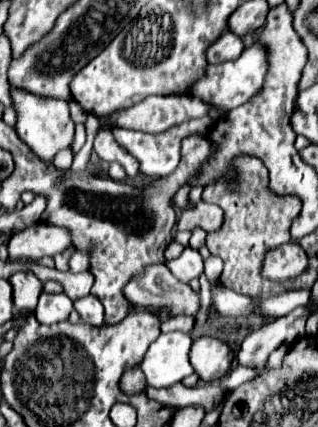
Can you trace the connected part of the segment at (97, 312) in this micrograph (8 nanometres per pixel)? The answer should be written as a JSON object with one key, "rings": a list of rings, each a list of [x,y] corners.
{"rings":[[[87,295],[79,301],[75,301],[75,309],[81,315],[83,323],[89,323],[93,327],[103,327],[105,325],[105,317],[103,317],[103,305],[99,303],[97,297]]]}

